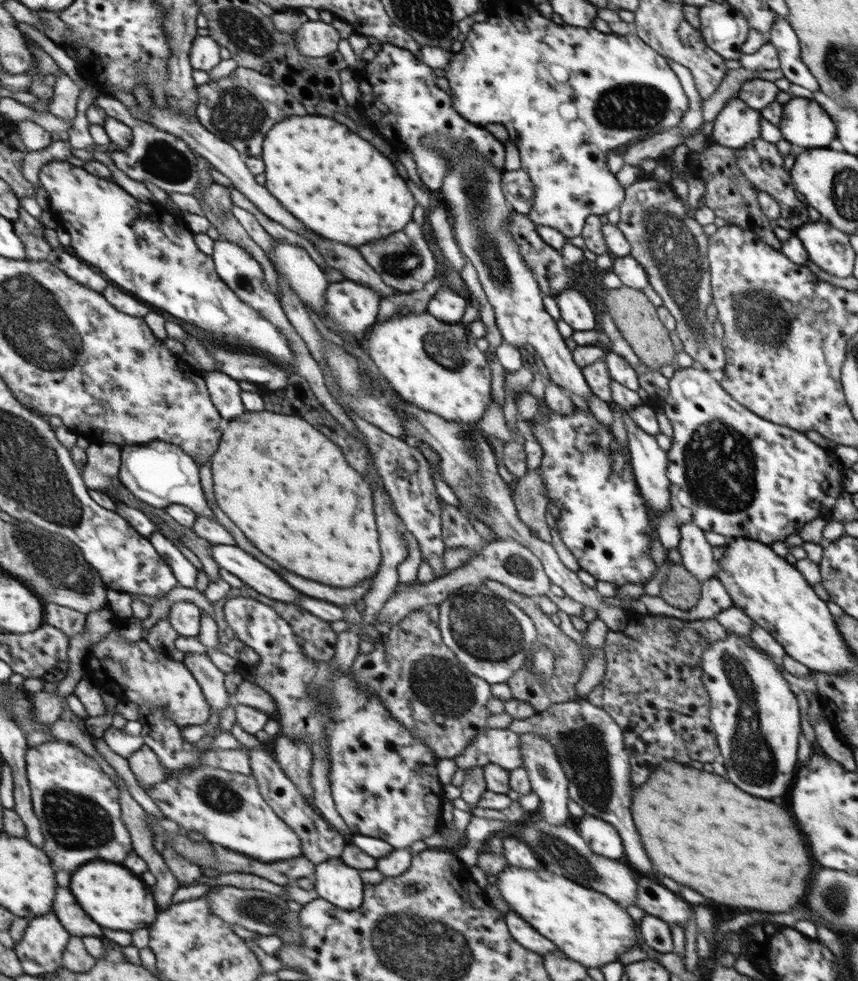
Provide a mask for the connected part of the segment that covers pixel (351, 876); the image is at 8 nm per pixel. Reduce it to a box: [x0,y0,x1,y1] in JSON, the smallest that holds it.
[315,857,366,910]

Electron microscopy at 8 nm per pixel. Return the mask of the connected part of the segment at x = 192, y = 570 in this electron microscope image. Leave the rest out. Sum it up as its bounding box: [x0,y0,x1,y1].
[150,531,201,588]

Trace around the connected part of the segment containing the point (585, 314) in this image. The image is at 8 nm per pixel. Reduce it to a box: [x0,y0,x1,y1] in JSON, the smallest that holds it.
[556,287,596,331]

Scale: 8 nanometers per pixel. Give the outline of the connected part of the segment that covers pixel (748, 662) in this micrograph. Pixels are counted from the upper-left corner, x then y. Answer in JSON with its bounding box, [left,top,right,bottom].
[703,633,800,798]

